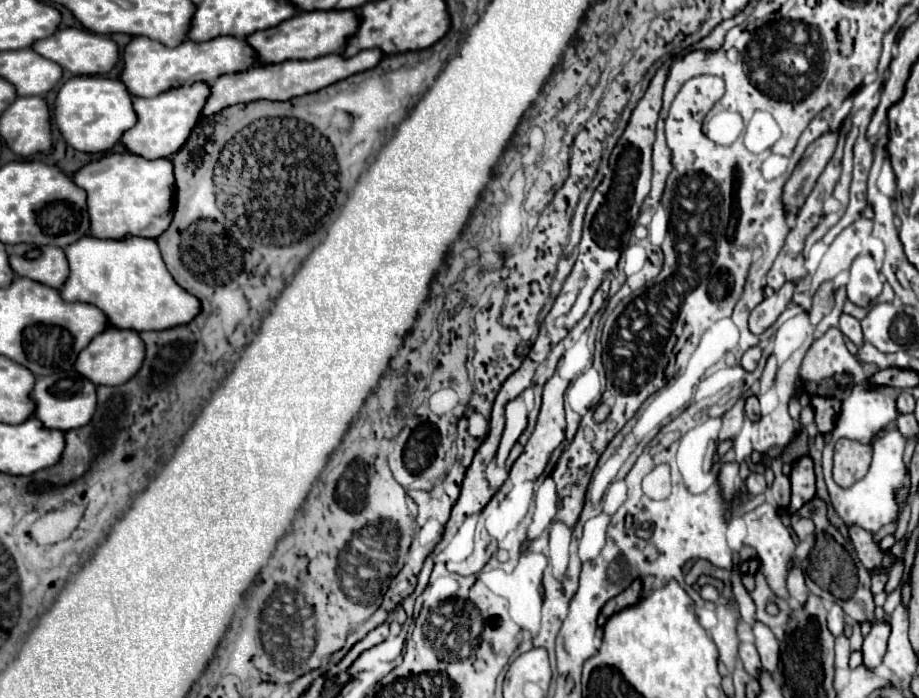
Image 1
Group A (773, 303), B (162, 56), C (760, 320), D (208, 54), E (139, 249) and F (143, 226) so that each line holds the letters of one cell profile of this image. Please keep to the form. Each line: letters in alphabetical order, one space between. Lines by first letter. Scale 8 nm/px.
A C
B D
E
F

